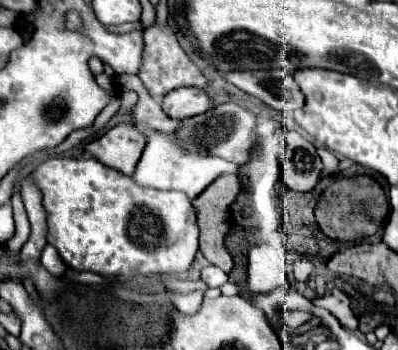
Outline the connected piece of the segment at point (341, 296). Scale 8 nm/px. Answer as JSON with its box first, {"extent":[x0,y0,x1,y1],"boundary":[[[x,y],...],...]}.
{"extent":[314,288,358,330],"boundary":[[[334,288],[330,294],[320,296],[320,298],[314,298],[314,304],[330,310],[330,312],[342,322],[342,326],[356,330],[358,320],[356,320],[356,316],[354,316],[352,308],[350,308],[350,298],[348,298],[342,290]]]}

